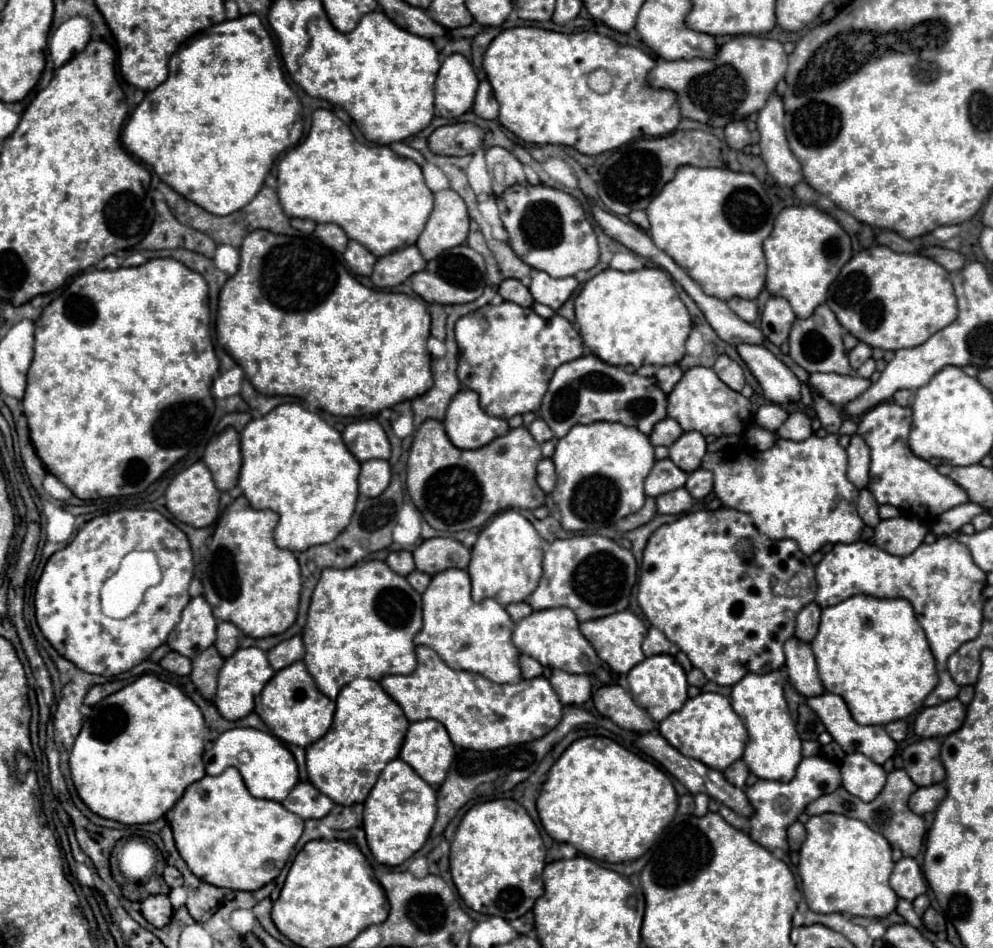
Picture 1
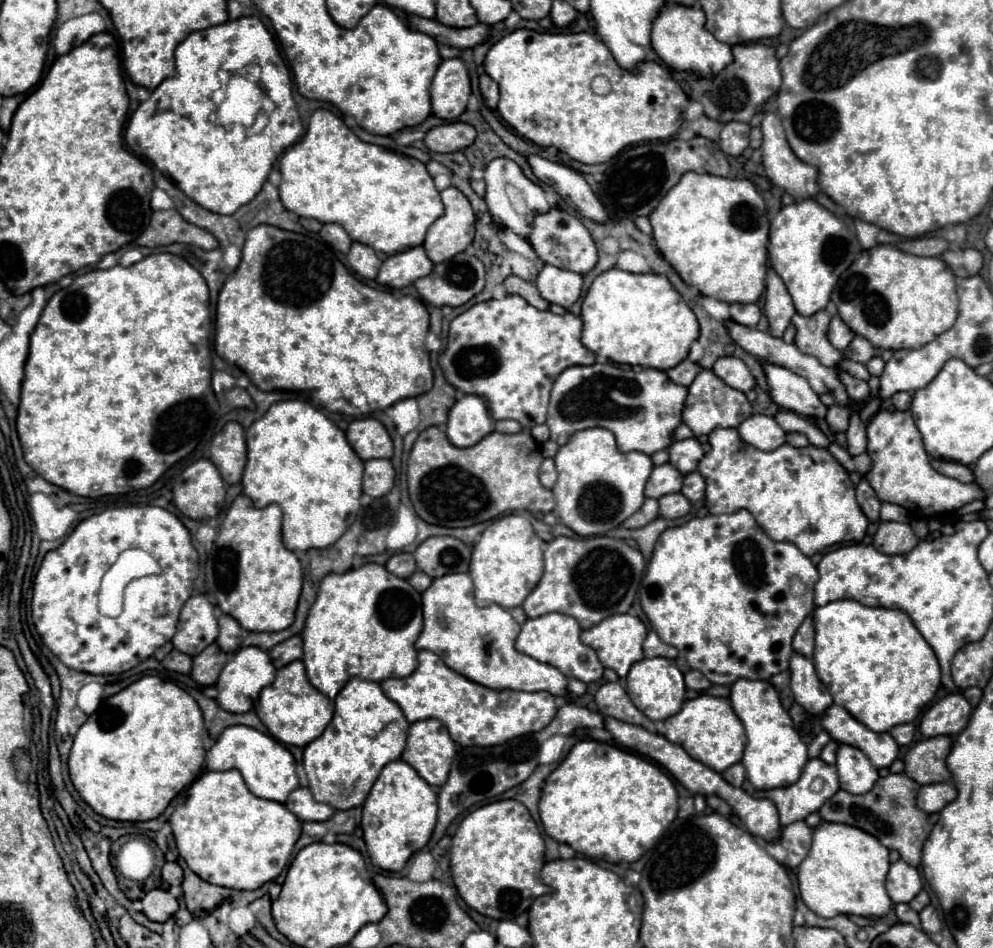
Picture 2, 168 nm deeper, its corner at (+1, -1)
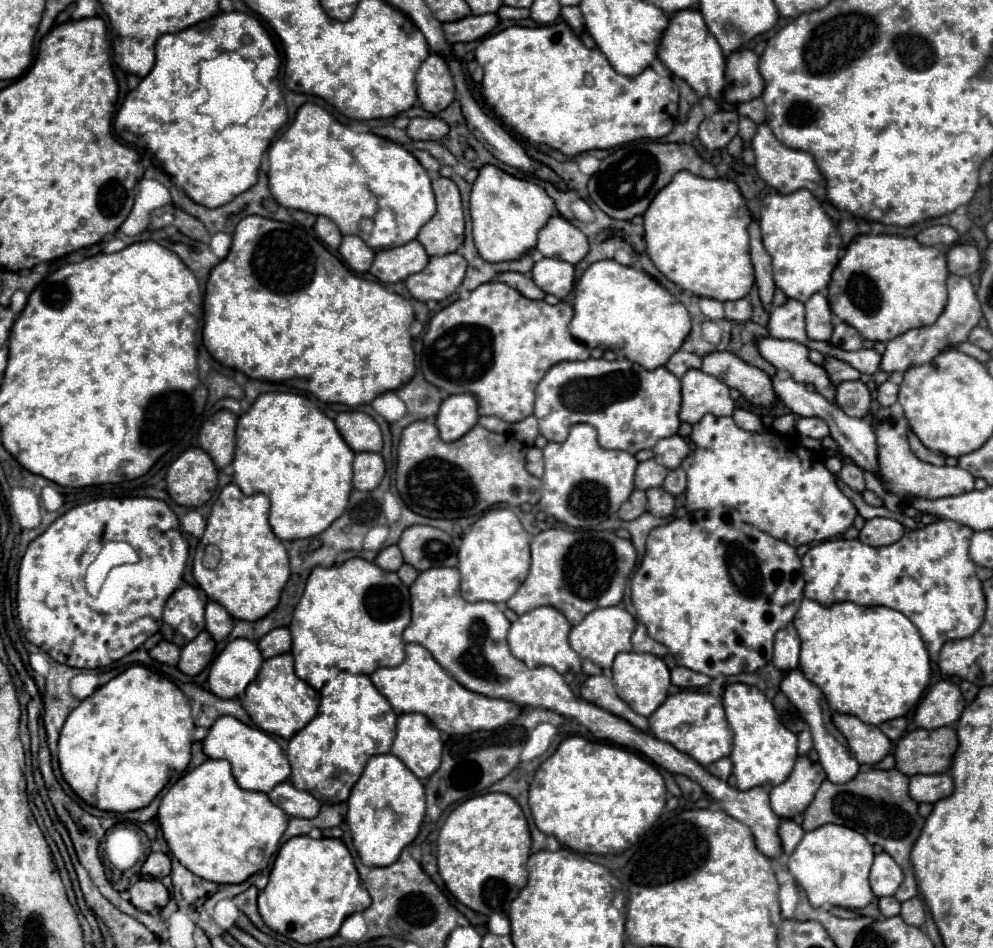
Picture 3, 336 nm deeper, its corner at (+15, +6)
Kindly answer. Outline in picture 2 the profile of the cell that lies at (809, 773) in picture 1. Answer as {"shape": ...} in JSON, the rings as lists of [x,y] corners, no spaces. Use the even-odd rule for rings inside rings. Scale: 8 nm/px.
{"shape":[[[809,759],[799,781],[789,785],[789,787],[779,787],[779,789],[767,789],[767,791],[755,791],[755,797],[765,797],[771,799],[779,811],[779,823],[781,829],[805,819],[809,813],[819,811],[819,807],[831,797],[835,795],[835,791],[839,791],[839,779],[837,779],[837,769],[833,765],[827,765],[821,759]]]}

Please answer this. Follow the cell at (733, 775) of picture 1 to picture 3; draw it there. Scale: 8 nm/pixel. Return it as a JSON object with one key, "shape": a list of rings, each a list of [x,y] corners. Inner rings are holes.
{"shape":[[[721,758],[721,760],[713,762],[711,766],[707,766],[707,770],[709,770],[713,776],[717,776],[717,778],[727,780],[729,774],[731,774],[731,760],[729,760],[729,758]]]}

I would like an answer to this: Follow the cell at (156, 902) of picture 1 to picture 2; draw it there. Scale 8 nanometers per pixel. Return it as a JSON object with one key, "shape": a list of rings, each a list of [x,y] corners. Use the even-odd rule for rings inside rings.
{"shape":[[[153,889],[149,891],[143,899],[143,913],[151,919],[151,921],[157,921],[157,923],[165,923],[171,915],[175,915],[175,911],[179,909],[179,903],[177,899],[169,893],[169,891],[163,891],[163,889]]]}

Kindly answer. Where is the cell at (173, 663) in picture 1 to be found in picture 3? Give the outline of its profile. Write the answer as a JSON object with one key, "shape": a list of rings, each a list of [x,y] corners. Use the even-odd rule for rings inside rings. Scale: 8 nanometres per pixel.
{"shape":[[[161,640],[155,648],[151,648],[151,658],[157,660],[157,662],[163,662],[163,664],[169,664],[169,666],[175,666],[177,660],[179,660],[179,648],[175,644],[169,644],[167,640]]]}

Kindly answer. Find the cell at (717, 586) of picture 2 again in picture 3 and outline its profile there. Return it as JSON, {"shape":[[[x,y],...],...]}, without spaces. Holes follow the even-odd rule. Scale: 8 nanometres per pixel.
{"shape":[[[727,506],[697,510],[655,528],[647,538],[647,554],[631,578],[637,621],[647,626],[653,640],[669,648],[679,666],[711,678],[755,672],[771,662],[773,636],[793,620],[799,608],[797,600],[799,604],[803,600],[803,590],[803,566],[795,548],[745,524]]]}

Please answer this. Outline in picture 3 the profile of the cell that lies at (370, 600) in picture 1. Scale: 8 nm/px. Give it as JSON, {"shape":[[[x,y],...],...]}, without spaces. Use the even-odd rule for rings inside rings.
{"shape":[[[351,558],[331,568],[317,566],[307,578],[305,592],[295,606],[293,620],[289,624],[289,632],[293,636],[291,654],[295,658],[295,672],[301,680],[319,690],[339,670],[347,670],[351,674],[371,674],[381,666],[397,666],[405,660],[403,630],[409,622],[409,588],[395,572],[385,572],[363,558]]]}

